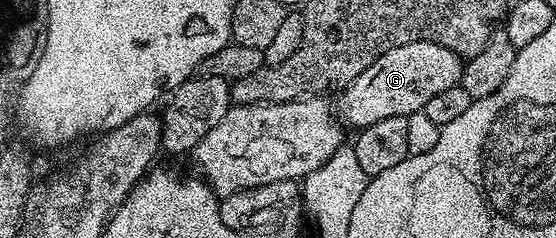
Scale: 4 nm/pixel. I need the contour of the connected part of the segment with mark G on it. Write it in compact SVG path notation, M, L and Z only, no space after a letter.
M420 41L411 42L407 45L395 46L394 49L387 50L382 57L378 57L369 65L366 70L351 80L338 103L338 113L341 120L353 128L369 127L375 121L380 121L385 117L410 116L414 112L423 111L426 103L437 93L442 93L445 89L450 89L459 84L463 75L463 60L461 56L453 53L449 47L438 45L436 42Z

